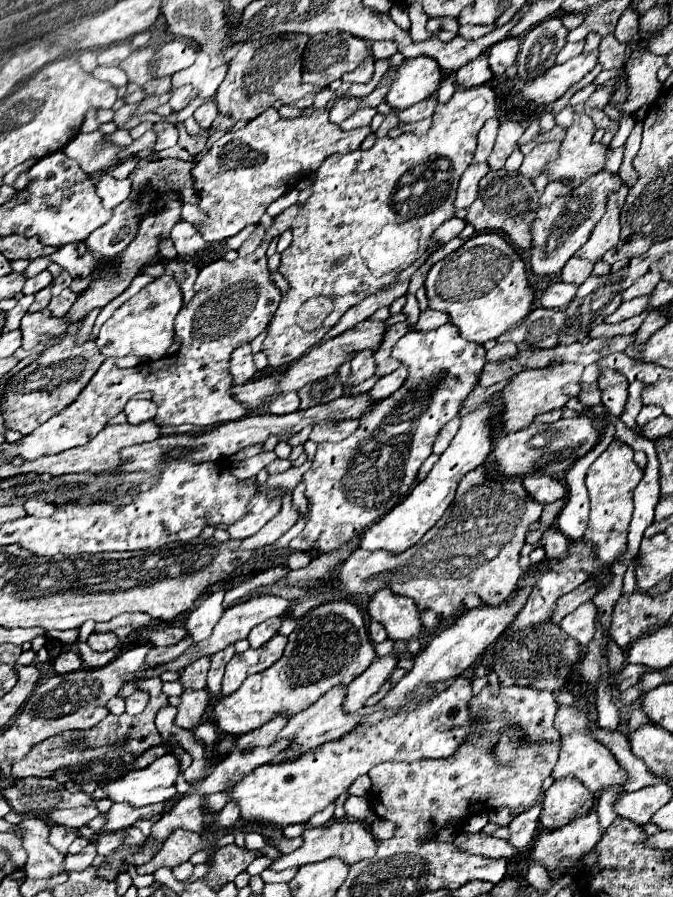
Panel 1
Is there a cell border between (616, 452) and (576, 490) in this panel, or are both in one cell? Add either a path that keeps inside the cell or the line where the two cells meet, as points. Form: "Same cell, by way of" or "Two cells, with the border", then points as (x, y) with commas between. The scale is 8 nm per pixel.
Two cells, with the border (583, 539), (590, 514), (590, 498), (587, 485), (585, 484), (585, 476), (591, 464), (607, 449), (607, 446), (614, 439)

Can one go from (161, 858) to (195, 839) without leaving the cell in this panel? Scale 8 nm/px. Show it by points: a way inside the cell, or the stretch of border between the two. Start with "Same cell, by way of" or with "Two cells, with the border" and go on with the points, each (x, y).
Same cell, by way of (178, 848)

